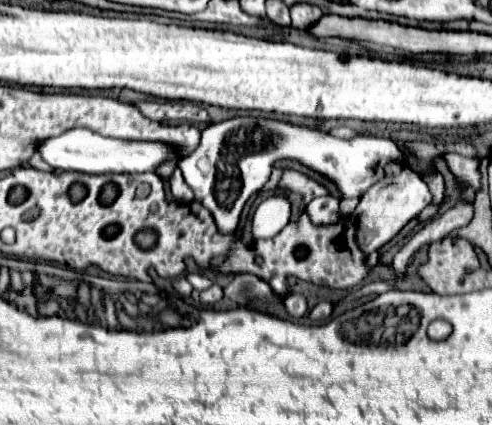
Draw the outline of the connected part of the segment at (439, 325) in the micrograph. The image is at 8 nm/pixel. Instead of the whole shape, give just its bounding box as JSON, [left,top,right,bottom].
[427,320,451,340]

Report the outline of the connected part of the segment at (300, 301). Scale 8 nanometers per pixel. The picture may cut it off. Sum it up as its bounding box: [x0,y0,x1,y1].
[285,294,307,318]

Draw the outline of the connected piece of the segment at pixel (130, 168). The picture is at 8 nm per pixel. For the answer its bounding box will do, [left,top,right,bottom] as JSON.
[43,128,177,174]

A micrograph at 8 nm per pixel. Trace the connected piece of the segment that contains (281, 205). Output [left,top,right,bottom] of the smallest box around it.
[253,196,291,240]

